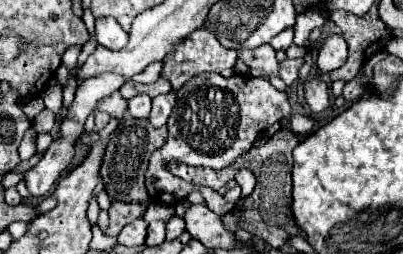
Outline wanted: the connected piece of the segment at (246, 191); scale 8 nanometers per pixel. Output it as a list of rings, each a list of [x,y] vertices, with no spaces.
[[[248,169],[238,170],[235,180],[238,181],[238,185],[242,187],[242,199],[244,199],[244,197],[248,197],[248,195],[250,195],[250,191],[254,189],[254,185],[256,185],[256,177],[254,177]]]

